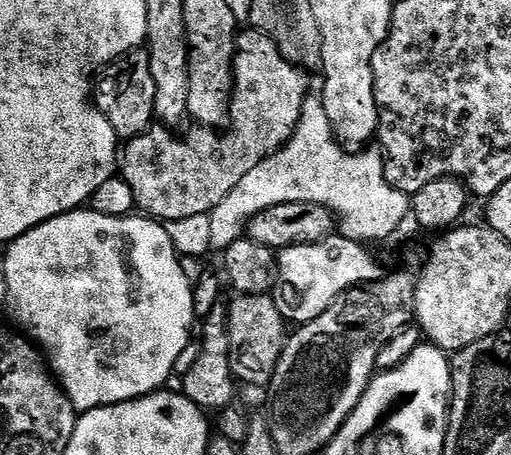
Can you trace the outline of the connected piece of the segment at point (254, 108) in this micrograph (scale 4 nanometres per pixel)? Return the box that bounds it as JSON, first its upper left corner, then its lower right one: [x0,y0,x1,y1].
[122,30,310,221]

